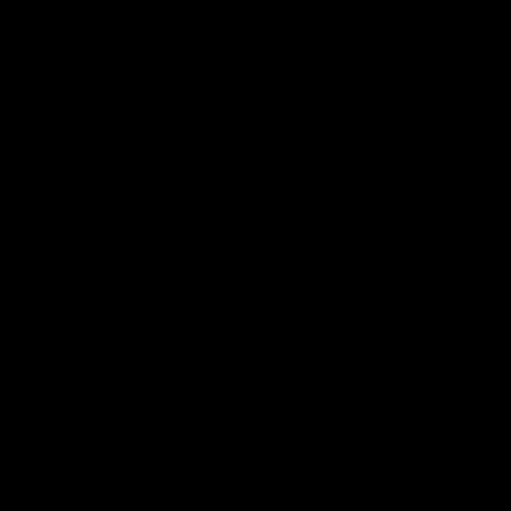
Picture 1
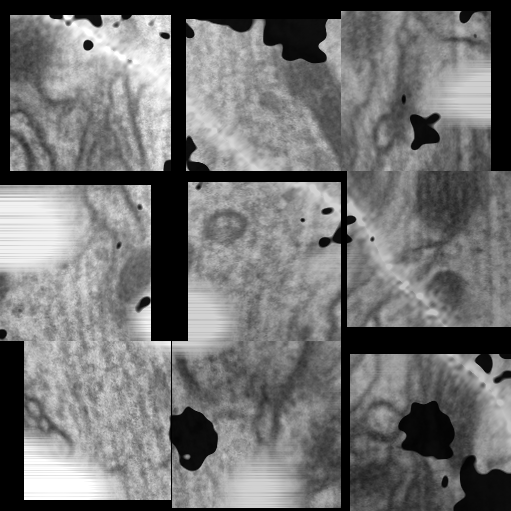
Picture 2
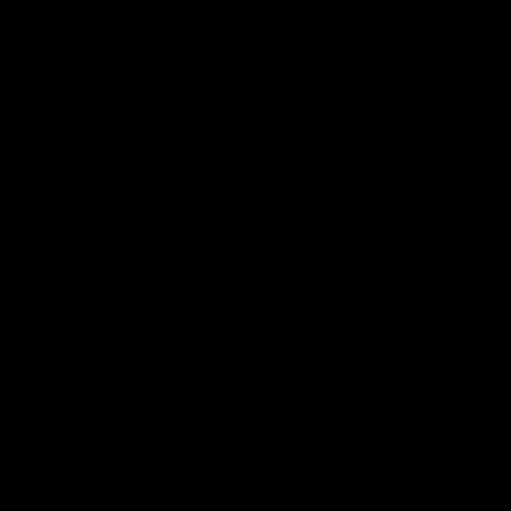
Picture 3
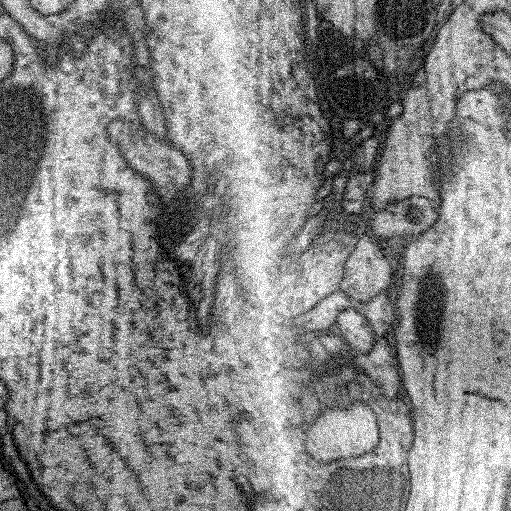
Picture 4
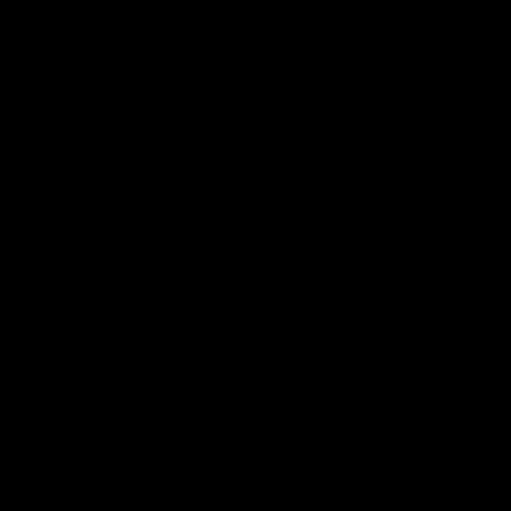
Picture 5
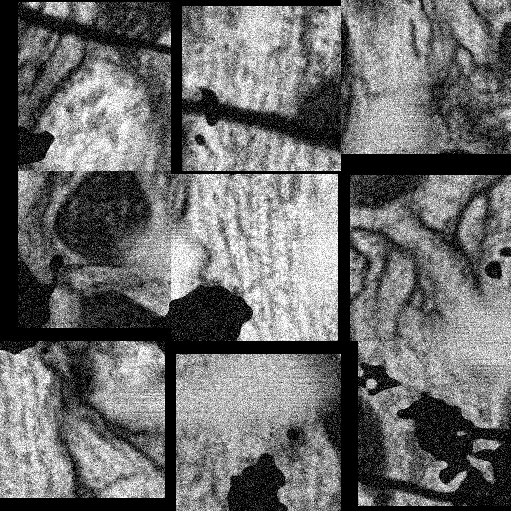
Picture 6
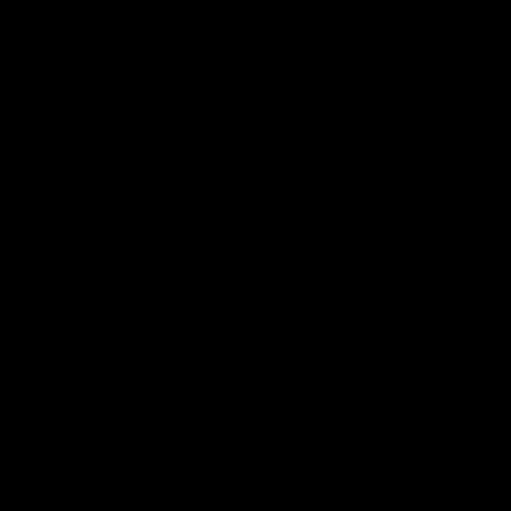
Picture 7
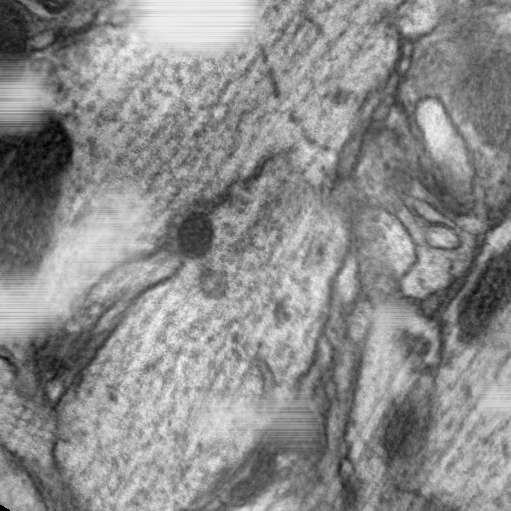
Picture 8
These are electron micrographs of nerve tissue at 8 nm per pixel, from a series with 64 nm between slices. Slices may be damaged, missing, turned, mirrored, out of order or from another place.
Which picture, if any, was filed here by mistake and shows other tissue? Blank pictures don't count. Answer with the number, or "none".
none

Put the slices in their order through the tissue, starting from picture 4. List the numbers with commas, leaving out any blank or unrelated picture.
4, 8, 2, 6

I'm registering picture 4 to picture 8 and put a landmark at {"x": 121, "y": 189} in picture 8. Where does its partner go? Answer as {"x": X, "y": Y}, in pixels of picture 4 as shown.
{"x": 75, "y": 225}

